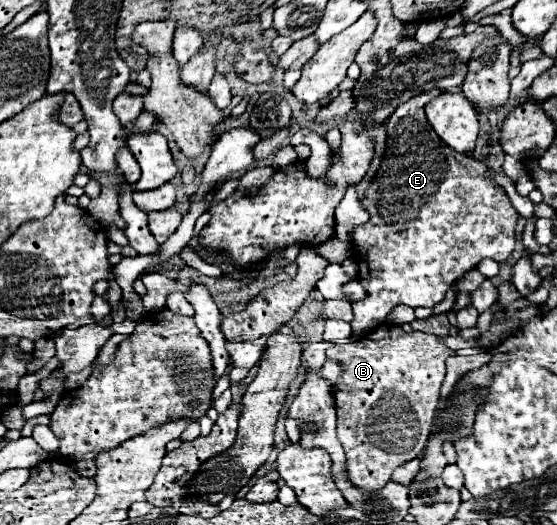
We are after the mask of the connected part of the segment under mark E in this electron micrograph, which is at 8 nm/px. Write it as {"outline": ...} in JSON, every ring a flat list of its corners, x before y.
{"outline":[[440,90,416,94,412,100,398,106,398,110,394,110,394,114,386,120,386,154,374,182,362,200,370,220,364,226,358,226,352,236,356,262,360,266,358,280,368,292,366,300,352,302,354,320,350,324,354,336,364,336,374,330,386,320,386,314,390,314,394,306,404,304,410,308,432,308,440,304,446,290,468,270,476,268,482,258,504,262,514,252,516,222,520,216,510,204,506,192,488,176,486,164,478,162,476,158,464,156,466,166,462,166,456,160,458,152,438,138,424,114,424,106,440,94]]}

